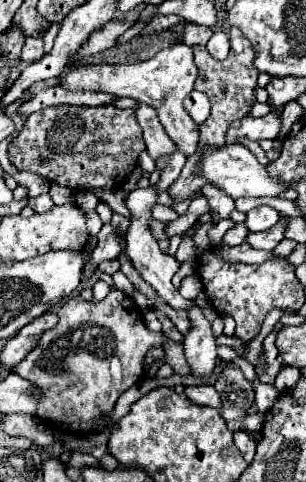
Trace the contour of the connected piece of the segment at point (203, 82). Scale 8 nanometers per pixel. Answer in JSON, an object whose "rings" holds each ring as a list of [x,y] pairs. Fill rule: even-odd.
{"rings":[[[230,29],[230,53],[226,59],[218,61],[210,57],[206,47],[198,45],[194,47],[194,63],[198,67],[198,77],[194,83],[194,89],[208,95],[212,113],[210,117],[200,125],[200,137],[202,141],[210,141],[210,145],[224,145],[224,133],[230,127],[232,121],[246,117],[250,111],[250,103],[254,101],[254,87],[258,79],[258,69],[254,67],[254,49],[238,29]]]}

